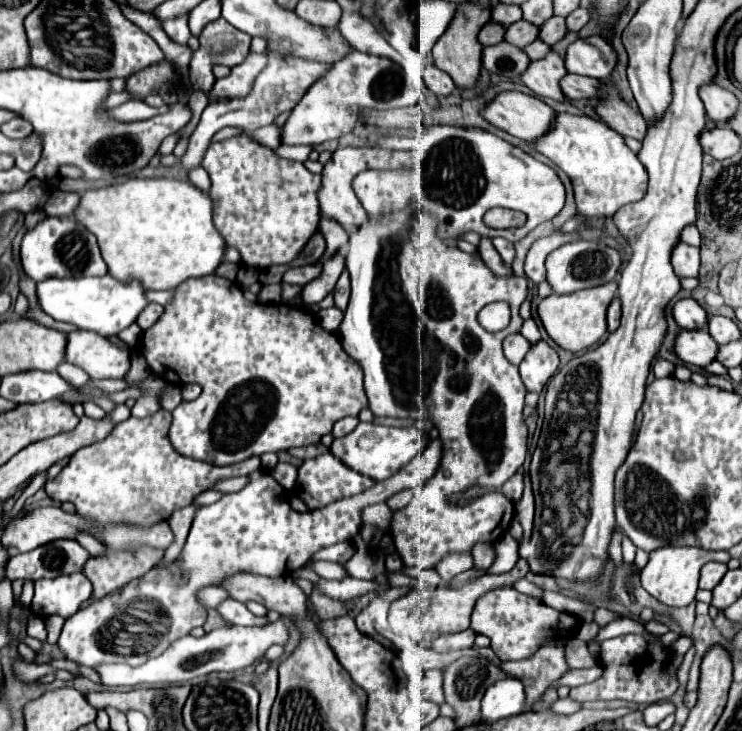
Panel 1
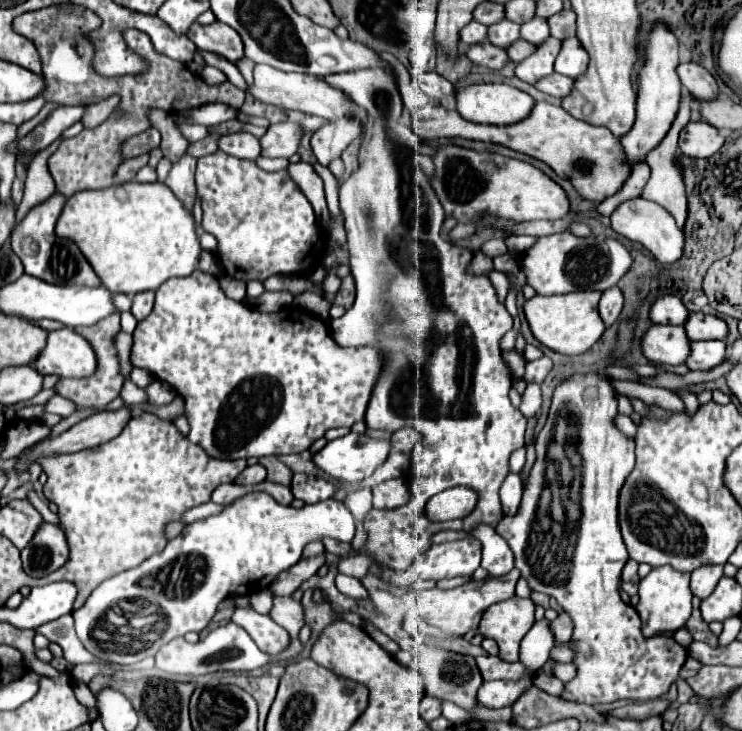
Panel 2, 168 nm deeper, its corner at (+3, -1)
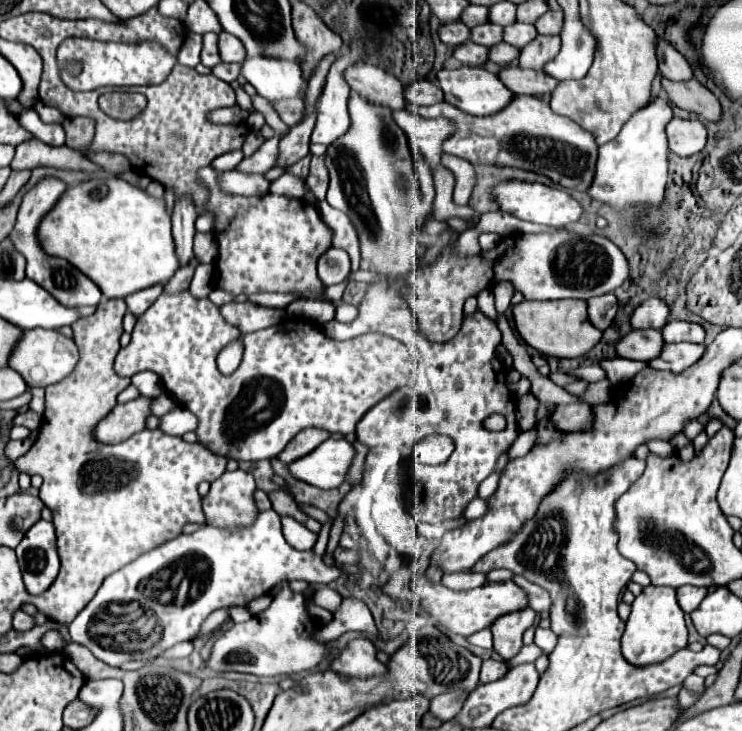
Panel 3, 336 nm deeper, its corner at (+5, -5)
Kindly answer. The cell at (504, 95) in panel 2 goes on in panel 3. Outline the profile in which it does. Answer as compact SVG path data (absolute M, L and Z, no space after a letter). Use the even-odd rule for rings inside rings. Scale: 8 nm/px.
M461 66L457 70L441 70L437 74L437 78L439 78L439 86L445 94L445 102L449 102L455 108L459 108L467 114L473 114L473 116L493 116L493 114L505 110L515 98L515 94L499 80L499 76L487 72L485 68Z

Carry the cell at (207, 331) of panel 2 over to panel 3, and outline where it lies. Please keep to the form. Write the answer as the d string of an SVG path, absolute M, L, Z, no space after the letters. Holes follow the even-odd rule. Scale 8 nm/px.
M189 290L179 294L163 292L149 310L137 318L129 346L121 348L117 354L115 372L129 378L141 370L155 372L163 380L167 392L197 416L199 426L195 434L199 444L229 460L257 462L277 458L305 428L321 428L339 434L355 432L357 422L369 408L373 408L373 404L407 382L411 368L407 348L385 334L363 334L349 342L333 342L309 320L285 318L277 326L243 336L245 352L241 366L231 376L223 376L217 370L215 358L223 346L239 336L239 328L225 322L219 306L209 298L195 298Z

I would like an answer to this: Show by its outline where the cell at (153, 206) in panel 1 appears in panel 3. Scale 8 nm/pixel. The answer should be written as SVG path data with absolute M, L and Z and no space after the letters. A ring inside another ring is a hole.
M113 176L93 178L67 188L61 202L53 208L53 214L49 214L41 226L41 246L45 246L49 254L57 254L73 262L73 266L77 266L85 276L97 282L105 298L125 298L155 284L167 284L181 266L175 254L171 216L167 212L165 198L155 198L123 178Z

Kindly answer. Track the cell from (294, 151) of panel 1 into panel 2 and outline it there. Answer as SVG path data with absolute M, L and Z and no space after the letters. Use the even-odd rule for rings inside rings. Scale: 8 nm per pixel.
M259 156L259 158L255 158L255 164L261 170L275 172L275 170L285 170L289 166L289 160L285 160L285 158L265 158L265 156Z

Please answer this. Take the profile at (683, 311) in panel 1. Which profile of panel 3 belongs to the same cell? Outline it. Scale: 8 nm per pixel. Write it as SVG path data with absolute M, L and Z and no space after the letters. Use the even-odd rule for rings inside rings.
M649 298L645 300L631 316L633 328L663 328L669 320L671 308L661 298Z

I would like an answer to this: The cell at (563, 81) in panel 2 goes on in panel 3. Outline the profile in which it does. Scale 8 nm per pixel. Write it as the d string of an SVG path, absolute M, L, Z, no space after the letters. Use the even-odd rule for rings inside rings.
M503 68L499 72L499 78L515 94L531 94L531 96L553 92L559 84L559 80L551 78L545 72L521 70L521 68Z

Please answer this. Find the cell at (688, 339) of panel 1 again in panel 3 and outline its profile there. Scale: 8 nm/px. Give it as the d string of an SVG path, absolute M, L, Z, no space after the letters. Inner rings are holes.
M631 330L627 336L623 336L617 342L617 354L621 358L629 358L629 360L653 360L661 354L663 350L663 336L661 330Z

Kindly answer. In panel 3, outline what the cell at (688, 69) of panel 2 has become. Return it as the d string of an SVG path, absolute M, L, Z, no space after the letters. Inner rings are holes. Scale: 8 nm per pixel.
M665 40L657 42L657 58L659 58L659 72L663 78L675 82L687 82L693 78L691 64Z

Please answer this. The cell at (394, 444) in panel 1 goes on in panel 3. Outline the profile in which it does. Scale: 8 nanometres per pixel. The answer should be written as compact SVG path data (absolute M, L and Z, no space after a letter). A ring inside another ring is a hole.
M325 440L311 454L289 464L289 472L317 488L339 488L355 460L355 448L343 440Z

